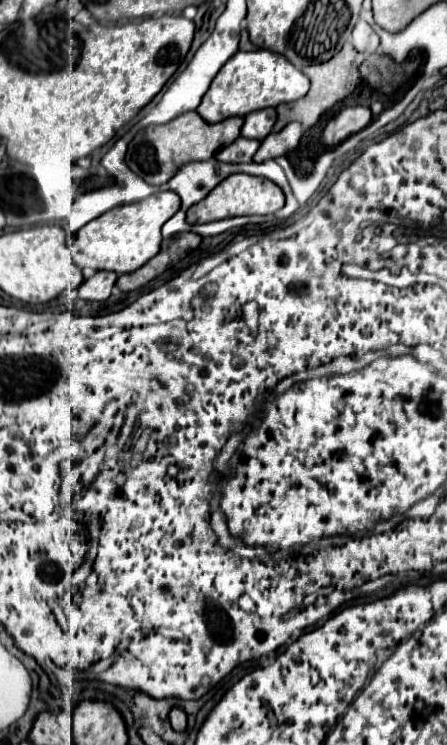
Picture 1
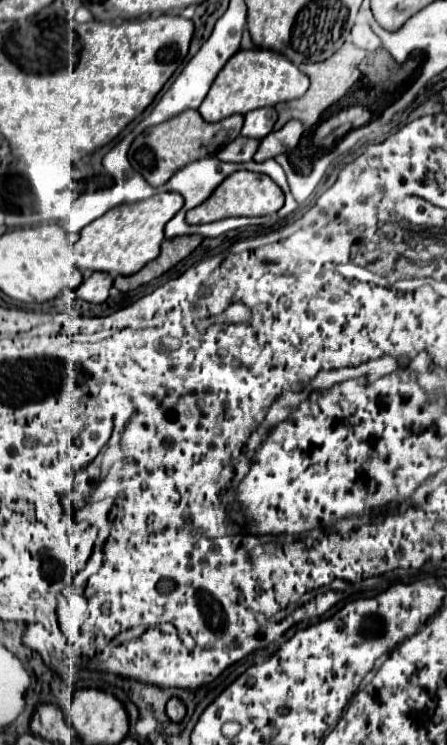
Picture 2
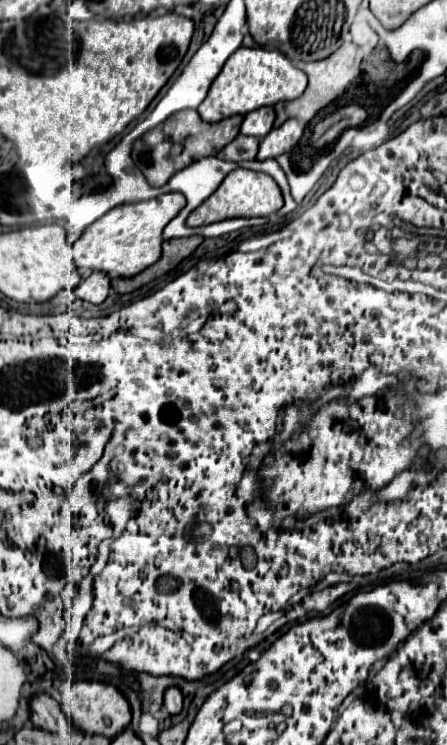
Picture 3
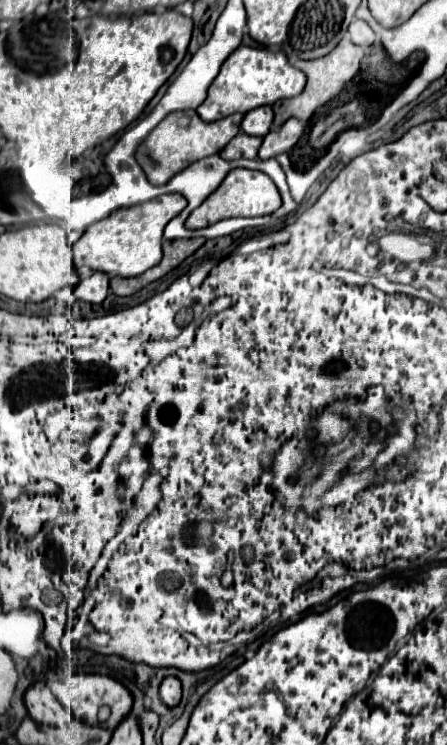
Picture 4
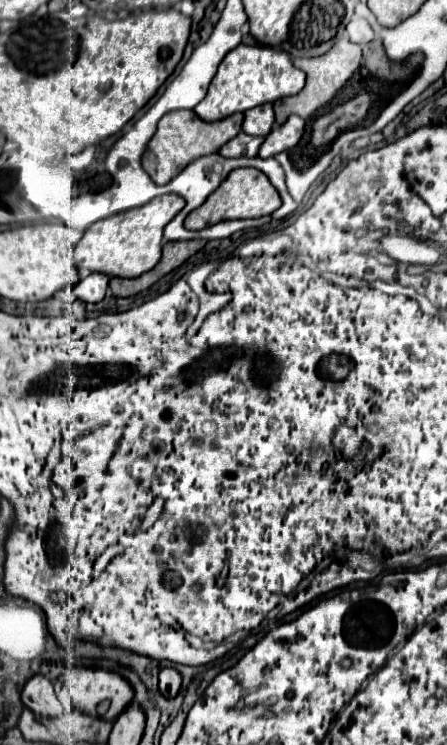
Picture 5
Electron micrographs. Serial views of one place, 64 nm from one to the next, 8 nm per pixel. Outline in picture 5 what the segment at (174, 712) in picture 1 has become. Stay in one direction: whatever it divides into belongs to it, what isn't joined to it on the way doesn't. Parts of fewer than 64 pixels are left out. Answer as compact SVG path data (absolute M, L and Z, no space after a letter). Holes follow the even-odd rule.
M162 668L158 678L160 678L160 692L168 698L174 698L178 694L180 682L182 682L180 672L176 668Z

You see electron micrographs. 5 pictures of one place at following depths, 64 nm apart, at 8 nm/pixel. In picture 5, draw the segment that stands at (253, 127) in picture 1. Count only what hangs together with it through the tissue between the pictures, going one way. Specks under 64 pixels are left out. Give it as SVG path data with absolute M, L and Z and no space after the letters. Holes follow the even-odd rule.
M256 106L254 110L248 110L244 114L242 130L252 136L268 136L272 124L274 124L274 110L272 106Z

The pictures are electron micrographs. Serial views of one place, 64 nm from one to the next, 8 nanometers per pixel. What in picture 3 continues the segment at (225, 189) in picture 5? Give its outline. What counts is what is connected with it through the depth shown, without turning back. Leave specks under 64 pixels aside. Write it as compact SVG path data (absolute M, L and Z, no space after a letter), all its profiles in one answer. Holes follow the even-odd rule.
M236 168L232 170L222 184L218 186L218 190L206 200L202 202L190 216L188 216L188 226L204 226L204 224L214 224L226 218L250 218L250 216L270 216L274 212L278 212L282 208L282 194L278 184L262 174L262 172L254 172L254 170L244 170L244 168Z

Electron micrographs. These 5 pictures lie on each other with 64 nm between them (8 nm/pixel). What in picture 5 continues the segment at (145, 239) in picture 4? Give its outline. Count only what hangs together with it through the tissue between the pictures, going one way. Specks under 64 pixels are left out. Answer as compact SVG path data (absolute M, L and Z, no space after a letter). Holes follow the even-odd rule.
M166 194L150 200L140 208L120 212L116 216L94 222L74 248L74 258L78 268L88 268L92 272L102 272L118 278L138 278L140 274L154 268L160 260L162 230L164 226L184 208L184 198L176 194Z

